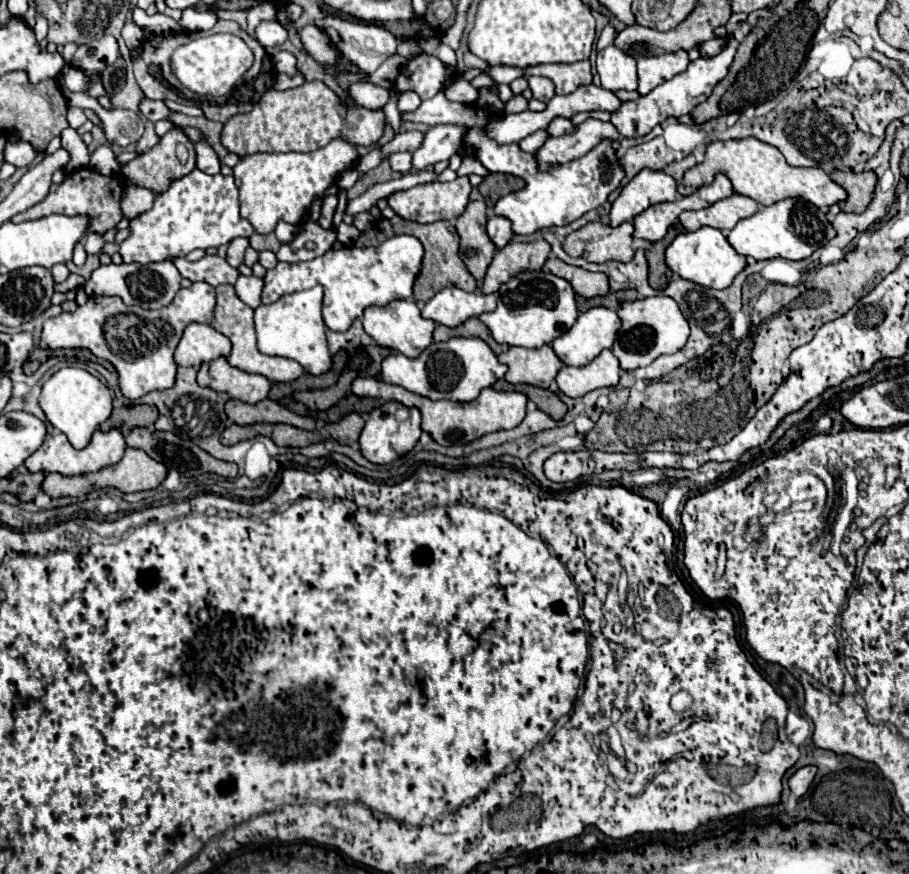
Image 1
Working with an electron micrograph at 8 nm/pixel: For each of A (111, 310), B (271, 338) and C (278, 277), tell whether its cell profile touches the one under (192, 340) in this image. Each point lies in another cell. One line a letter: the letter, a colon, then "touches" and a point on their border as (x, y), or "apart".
A: touches (182, 336)
B: apart
C: apart

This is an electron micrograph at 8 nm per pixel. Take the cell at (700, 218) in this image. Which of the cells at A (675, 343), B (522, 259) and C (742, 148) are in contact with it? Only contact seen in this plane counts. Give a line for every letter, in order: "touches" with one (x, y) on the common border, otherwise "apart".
A: apart
B: apart
C: touches (748, 197)

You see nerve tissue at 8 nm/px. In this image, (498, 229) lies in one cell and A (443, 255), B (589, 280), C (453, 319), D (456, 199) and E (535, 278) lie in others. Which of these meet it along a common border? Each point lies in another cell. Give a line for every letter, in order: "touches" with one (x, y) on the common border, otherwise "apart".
A: apart
B: apart
C: apart
D: apart
E: apart

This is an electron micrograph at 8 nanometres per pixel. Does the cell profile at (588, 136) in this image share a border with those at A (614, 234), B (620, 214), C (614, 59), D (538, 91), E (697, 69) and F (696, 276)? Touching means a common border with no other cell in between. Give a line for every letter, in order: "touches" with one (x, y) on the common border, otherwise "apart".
A: apart
B: apart
C: apart
D: apart
E: touches (616, 128)
F: apart

